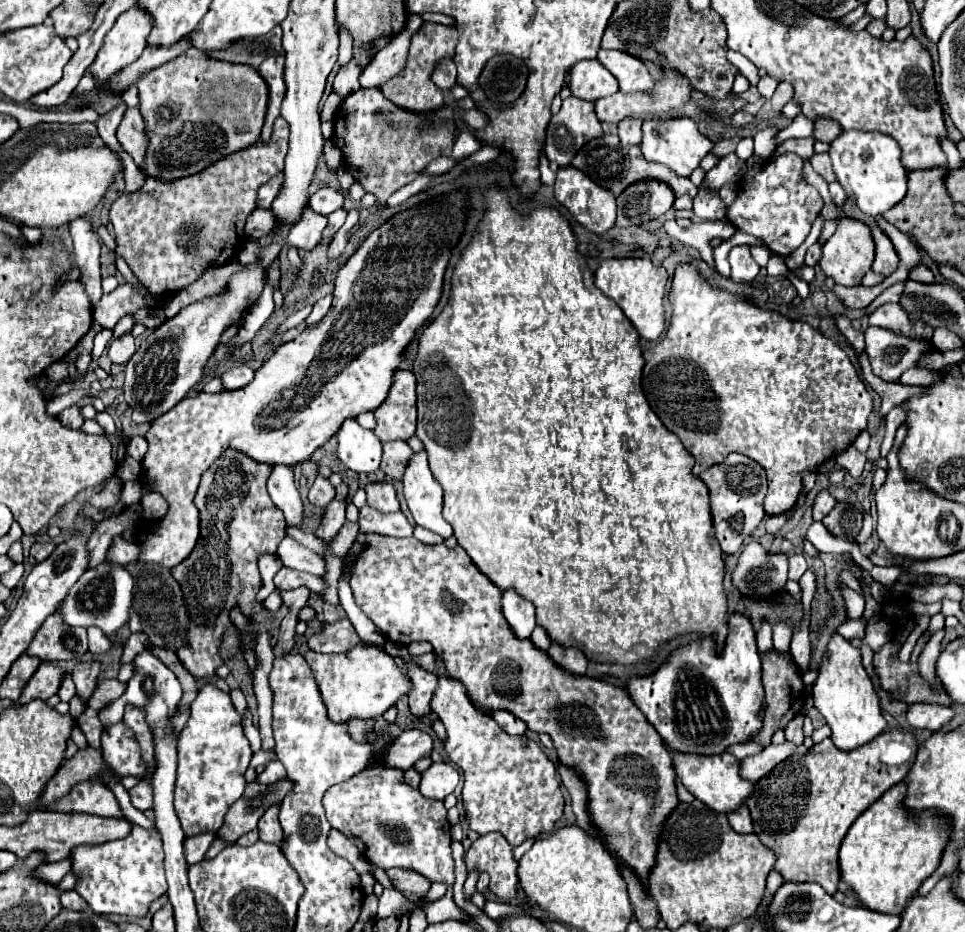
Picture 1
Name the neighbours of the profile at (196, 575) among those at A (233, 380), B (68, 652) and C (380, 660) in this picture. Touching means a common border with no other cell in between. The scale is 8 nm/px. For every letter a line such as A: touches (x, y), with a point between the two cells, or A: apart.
A: apart
B: apart
C: apart

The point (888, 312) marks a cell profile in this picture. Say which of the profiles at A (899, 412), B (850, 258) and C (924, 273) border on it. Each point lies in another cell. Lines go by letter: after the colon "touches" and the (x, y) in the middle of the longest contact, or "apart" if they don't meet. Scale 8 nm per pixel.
A: apart
B: apart
C: apart

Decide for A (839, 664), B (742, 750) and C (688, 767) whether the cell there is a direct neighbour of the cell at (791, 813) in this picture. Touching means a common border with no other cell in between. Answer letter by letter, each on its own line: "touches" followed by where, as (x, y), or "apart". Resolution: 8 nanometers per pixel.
A: touches (858, 747)
B: apart
C: touches (750, 793)

